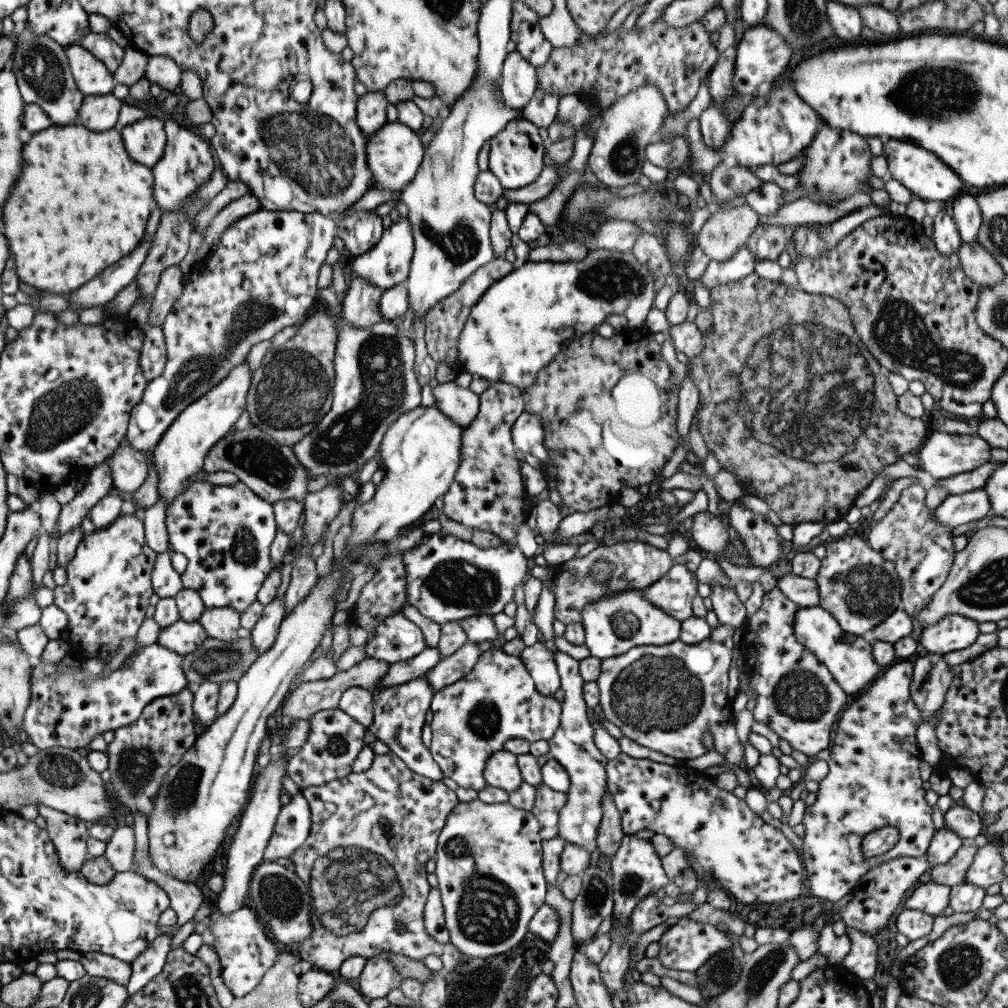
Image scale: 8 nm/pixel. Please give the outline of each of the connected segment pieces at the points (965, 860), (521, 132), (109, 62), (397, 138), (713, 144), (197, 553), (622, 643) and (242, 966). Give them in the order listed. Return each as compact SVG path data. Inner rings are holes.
M964 840L959 850L947 862L930 867L924 879L945 886L961 883L977 849L971 845L971 840Z
M525 120L510 121L489 139L487 171L499 182L502 189L515 191L537 180L542 171L544 143L539 138L537 126Z
M89 32L83 39L79 40L77 45L81 46L83 50L87 50L111 74L119 67L124 54L124 48L117 46L105 33Z
M386 122L377 132L367 135L367 138L366 163L373 176L373 183L369 189L401 191L413 180L424 155L421 139L416 135L416 131L401 122Z
M711 104L701 112L698 120L702 143L709 150L720 148L730 131L732 122L735 121L725 113L725 109L717 109Z
M239 480L233 485L212 485L210 487L198 485L194 482L185 488L181 494L178 494L176 498L171 501L171 504L166 506L165 527L169 544L169 546L167 546L167 554L178 552L187 559L187 567L185 571L180 574L181 586L185 589L195 590L197 595L201 598L204 608L231 607L240 614L246 606L249 606L249 604L252 604L256 600L256 594L261 587L263 579L269 574L269 571L274 568L273 564L271 564L271 558L269 558L269 548L274 540L275 532L277 532L272 509L272 505L265 502L265 499L253 494L253 491L249 490L247 486Z
M627 589L623 593L599 597L583 607L580 623L584 628L582 645L597 660L617 657L632 646L663 646L677 641L680 633L680 621L649 605L645 599L645 589Z
M242 906L231 914L220 914L213 909L209 917L205 933L211 948L218 956L223 984L234 998L246 996L257 986L265 971L269 970L282 947L270 938L265 926L247 906Z

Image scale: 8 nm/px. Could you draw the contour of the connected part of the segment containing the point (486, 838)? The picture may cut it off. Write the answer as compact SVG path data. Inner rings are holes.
M458 802L447 814L436 840L437 888L444 912L449 943L471 958L487 958L507 952L528 931L529 919L544 903L546 880L541 866L540 826L537 819L508 803Z

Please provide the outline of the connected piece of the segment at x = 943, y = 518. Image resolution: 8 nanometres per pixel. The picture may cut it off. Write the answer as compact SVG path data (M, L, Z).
M982 488L963 494L948 494L933 511L935 523L949 529L983 519L989 514L990 506Z

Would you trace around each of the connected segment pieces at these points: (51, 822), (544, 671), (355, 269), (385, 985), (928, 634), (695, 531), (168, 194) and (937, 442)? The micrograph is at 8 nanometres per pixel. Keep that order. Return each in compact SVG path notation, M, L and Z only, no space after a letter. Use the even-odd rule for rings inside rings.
M41 804L33 806L45 821L45 832L56 848L60 865L68 873L79 873L82 862L87 858L86 840L89 836L89 824Z
M541 641L523 648L520 656L524 670L533 679L535 690L545 696L553 696L560 688L560 678L551 648Z
M400 219L392 223L389 228L382 230L379 240L369 247L369 250L357 256L350 256L346 264L348 280L358 276L381 290L387 290L397 284L402 284L408 275L408 268L413 252L413 239L411 238L410 226L406 219Z
M367 958L357 980L356 989L367 1000L384 998L390 990L398 988L402 976L387 958Z
M946 614L935 624L924 626L914 633L915 640L927 651L927 654L943 655L969 646L977 635L978 623L958 614Z
M709 511L697 512L691 518L689 533L693 544L705 554L724 552L729 543L729 530L726 522L710 514Z
M166 117L164 122L165 144L163 154L150 167L153 174L152 201L157 204L161 213L166 210L182 208L184 200L211 179L217 163L207 140L201 135L195 135L189 129Z
M932 431L924 439L922 445L913 453L911 459L919 470L928 472L934 479L947 478L962 472L969 472L991 460L989 456L990 446L976 433L947 434Z

